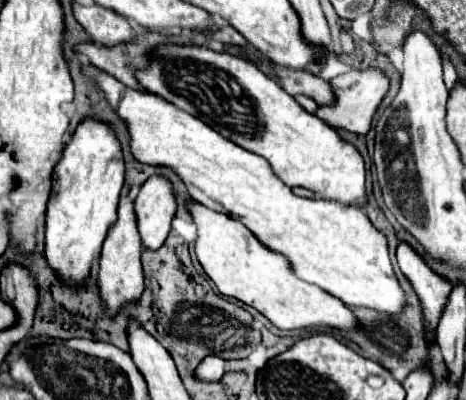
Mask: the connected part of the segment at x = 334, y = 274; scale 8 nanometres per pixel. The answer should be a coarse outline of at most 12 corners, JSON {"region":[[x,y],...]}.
{"region":[[80,70],[138,162],[240,220],[300,280],[404,310],[362,208],[300,198],[264,158],[156,94]]}

